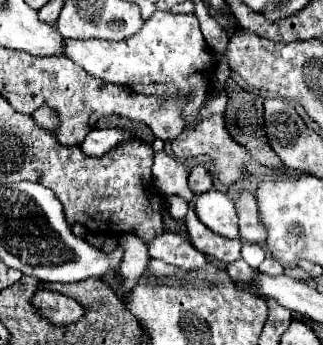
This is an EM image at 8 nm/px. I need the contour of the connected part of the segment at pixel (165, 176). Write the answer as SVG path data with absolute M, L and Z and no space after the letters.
M164 151L154 153L154 185L164 197L178 195L188 203L194 201L194 193L188 187L186 165Z

